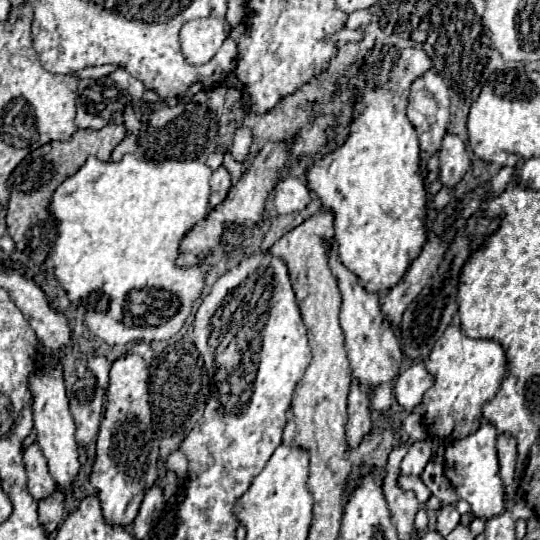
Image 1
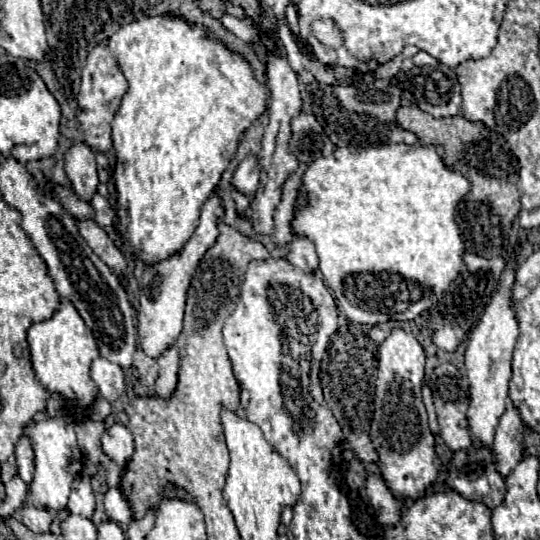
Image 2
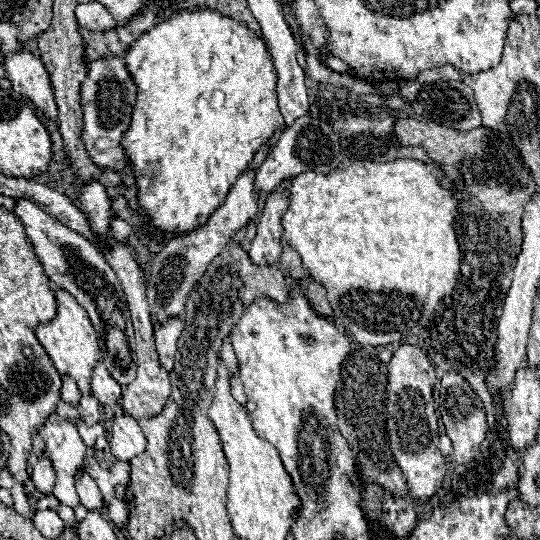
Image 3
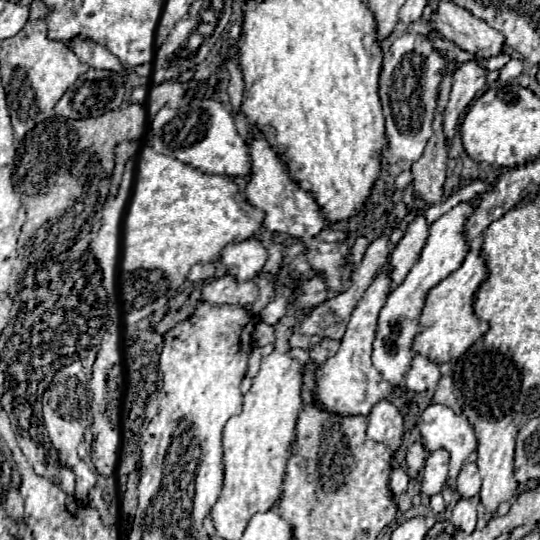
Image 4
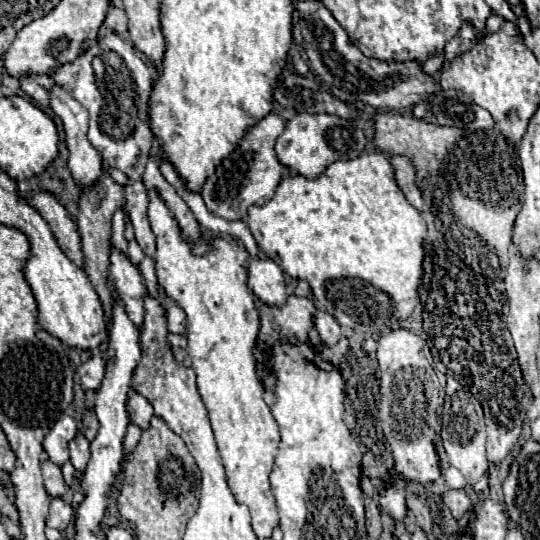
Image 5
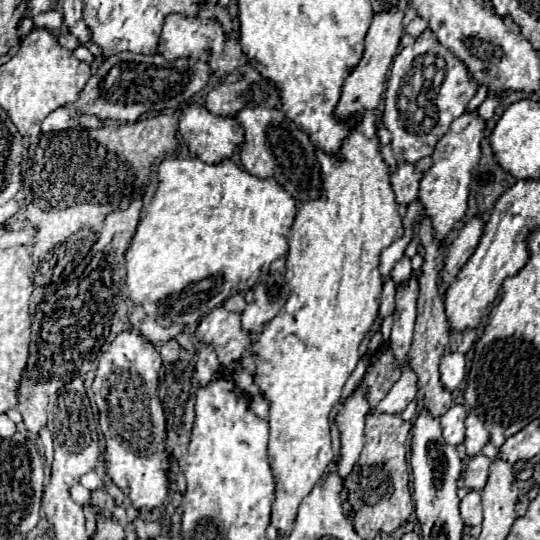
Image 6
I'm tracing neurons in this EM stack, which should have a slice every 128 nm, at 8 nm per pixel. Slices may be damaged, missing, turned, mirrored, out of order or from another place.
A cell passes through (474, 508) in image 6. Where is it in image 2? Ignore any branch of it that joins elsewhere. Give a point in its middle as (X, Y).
(38, 520)

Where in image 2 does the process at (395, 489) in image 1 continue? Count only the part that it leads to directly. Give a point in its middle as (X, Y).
(137, 532)

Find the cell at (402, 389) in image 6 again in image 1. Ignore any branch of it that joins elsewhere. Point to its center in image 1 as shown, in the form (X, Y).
(412, 464)

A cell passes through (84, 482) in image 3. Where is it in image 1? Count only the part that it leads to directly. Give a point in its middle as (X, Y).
(449, 516)

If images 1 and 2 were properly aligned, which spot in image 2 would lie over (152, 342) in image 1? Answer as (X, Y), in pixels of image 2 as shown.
(378, 330)

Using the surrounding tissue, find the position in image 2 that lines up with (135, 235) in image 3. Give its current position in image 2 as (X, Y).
(128, 231)

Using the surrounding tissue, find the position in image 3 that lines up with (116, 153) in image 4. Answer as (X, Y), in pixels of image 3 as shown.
(424, 161)

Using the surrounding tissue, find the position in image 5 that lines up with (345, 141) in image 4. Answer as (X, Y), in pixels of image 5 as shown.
(180, 141)

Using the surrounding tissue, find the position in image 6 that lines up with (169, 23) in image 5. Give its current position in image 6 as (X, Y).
(367, 29)

